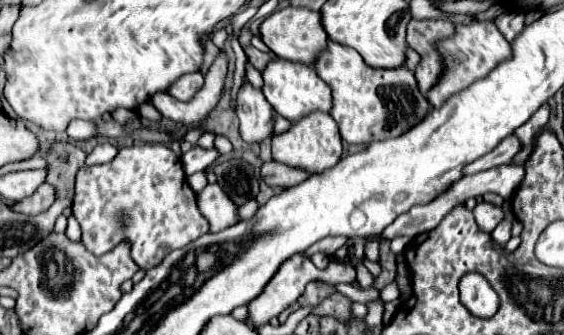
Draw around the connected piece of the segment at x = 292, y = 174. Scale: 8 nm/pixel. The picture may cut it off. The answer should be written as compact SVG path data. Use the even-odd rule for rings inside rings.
M266 162L262 166L262 178L268 186L282 186L282 188L290 188L290 186L296 186L300 184L302 180L306 180L310 174L306 170L300 170L300 168L292 168L292 166L286 166L282 162Z

